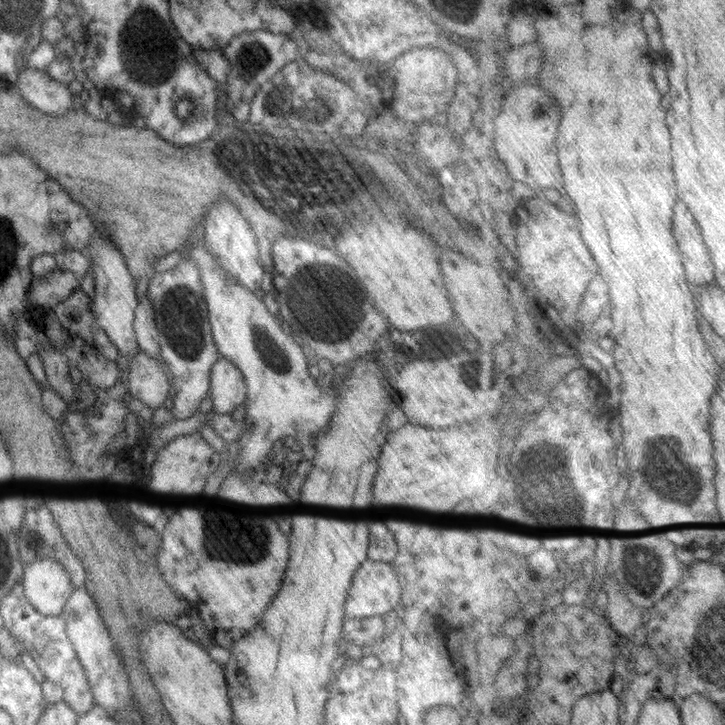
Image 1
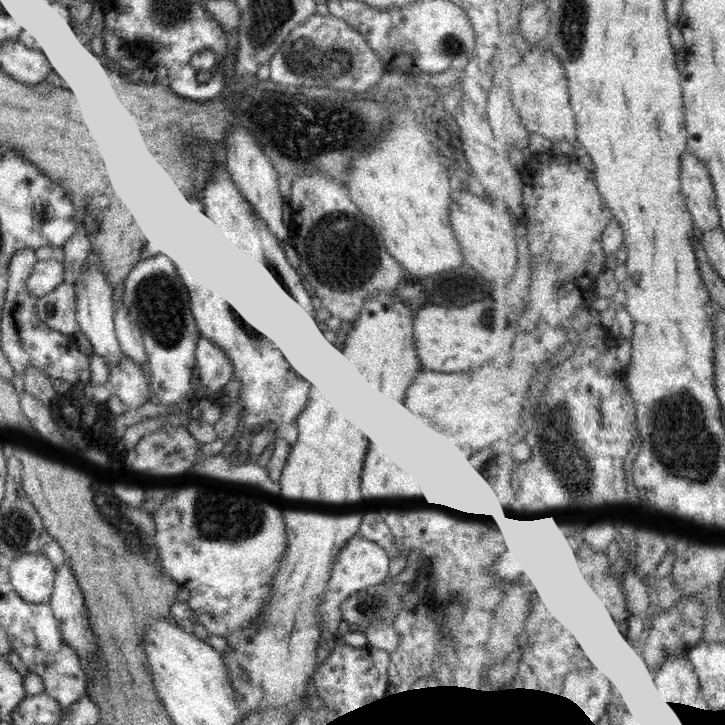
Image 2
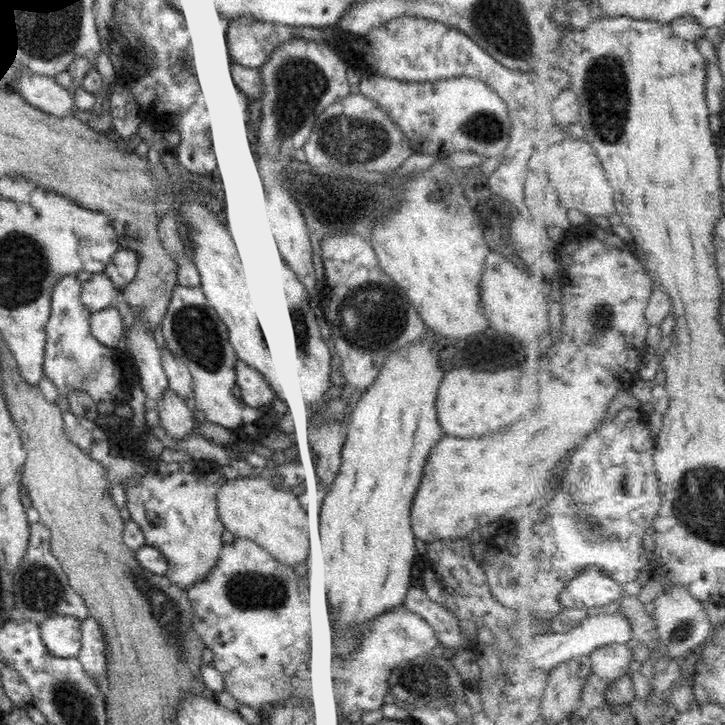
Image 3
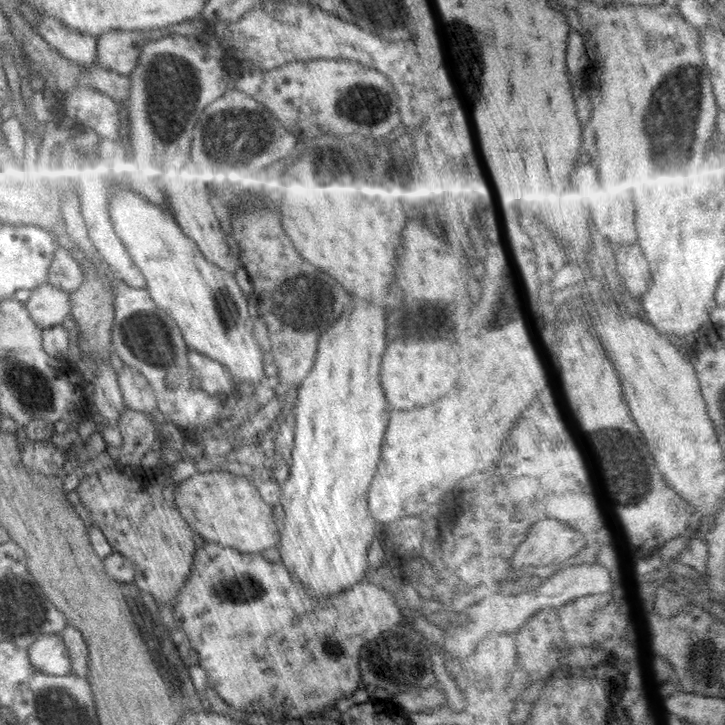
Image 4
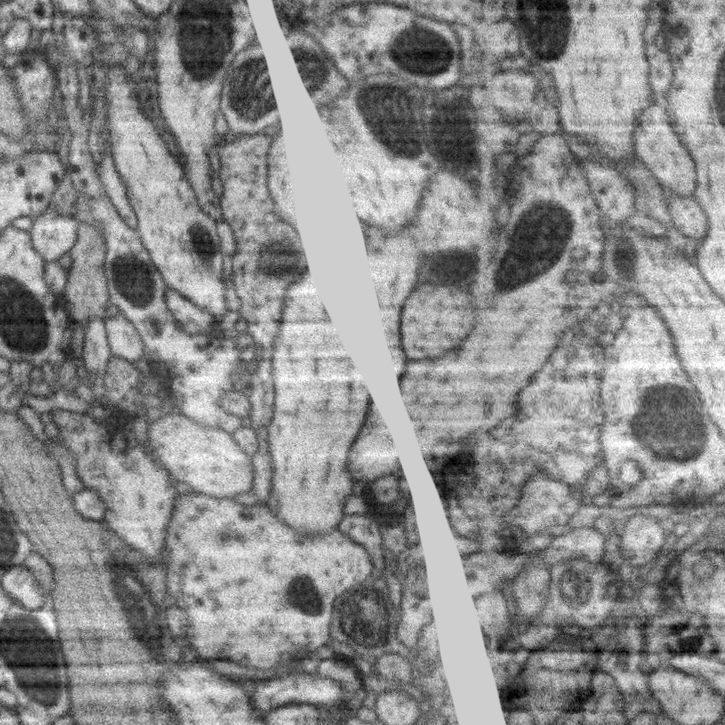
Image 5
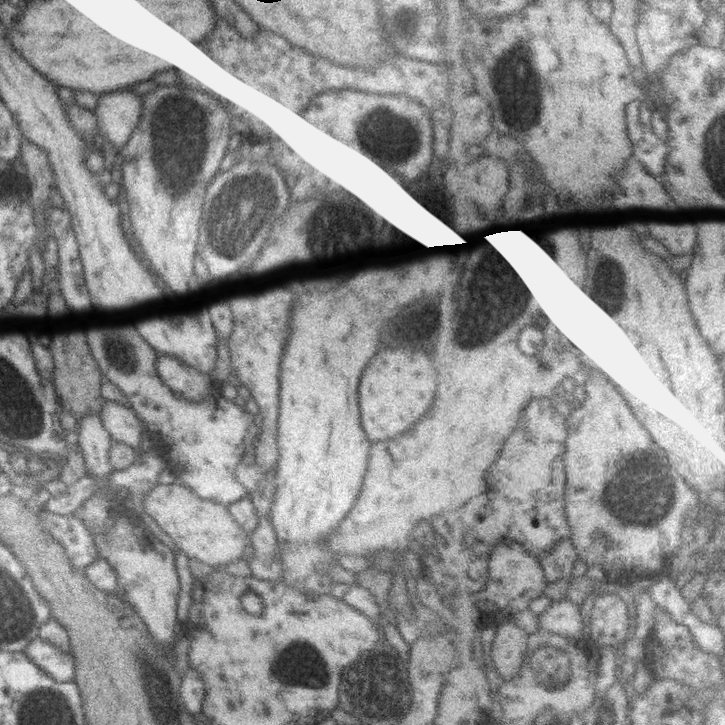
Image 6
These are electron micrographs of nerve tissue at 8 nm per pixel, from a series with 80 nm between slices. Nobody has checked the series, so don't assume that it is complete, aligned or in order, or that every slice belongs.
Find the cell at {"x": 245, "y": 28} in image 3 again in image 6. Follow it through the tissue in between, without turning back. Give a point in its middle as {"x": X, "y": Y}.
{"x": 116, "y": 115}

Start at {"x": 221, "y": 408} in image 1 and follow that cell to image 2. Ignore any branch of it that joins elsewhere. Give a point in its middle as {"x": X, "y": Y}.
{"x": 214, "y": 369}

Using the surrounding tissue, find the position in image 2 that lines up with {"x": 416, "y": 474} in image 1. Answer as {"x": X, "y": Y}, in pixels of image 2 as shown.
{"x": 435, "y": 420}

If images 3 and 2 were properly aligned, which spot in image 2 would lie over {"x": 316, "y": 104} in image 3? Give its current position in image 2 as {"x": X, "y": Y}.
{"x": 281, "y": 28}

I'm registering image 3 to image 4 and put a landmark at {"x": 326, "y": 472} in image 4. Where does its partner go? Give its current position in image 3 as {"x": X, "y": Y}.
{"x": 367, "y": 488}

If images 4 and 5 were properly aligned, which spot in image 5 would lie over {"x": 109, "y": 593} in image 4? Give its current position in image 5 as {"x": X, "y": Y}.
{"x": 79, "y": 532}

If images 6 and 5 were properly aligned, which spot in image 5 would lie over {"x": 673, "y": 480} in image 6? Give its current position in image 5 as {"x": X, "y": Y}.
{"x": 703, "y": 418}

